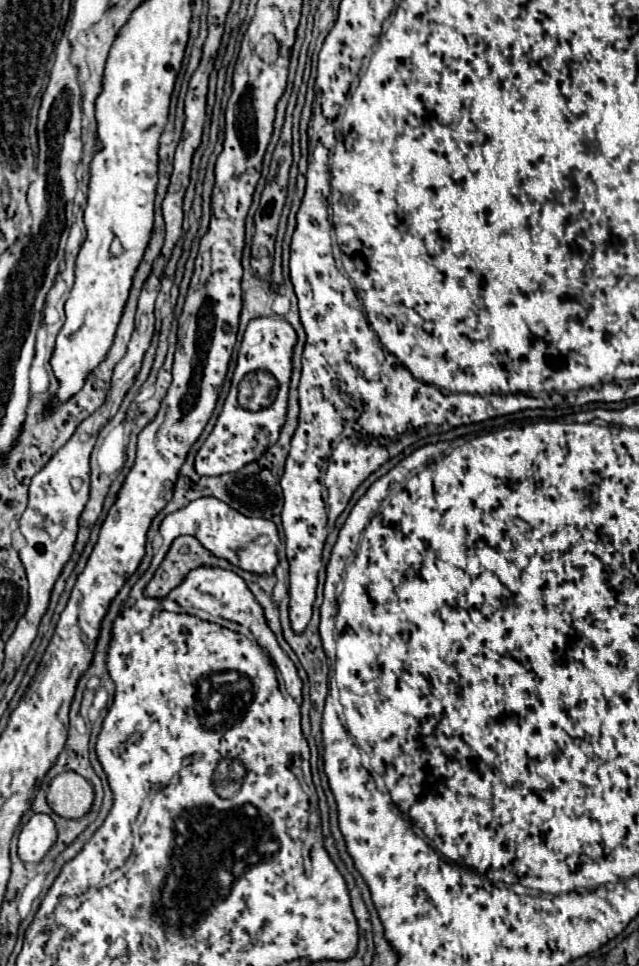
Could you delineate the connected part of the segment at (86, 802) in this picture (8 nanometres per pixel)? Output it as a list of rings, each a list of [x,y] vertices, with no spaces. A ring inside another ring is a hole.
[[[66,771],[56,775],[48,789],[48,805],[64,819],[84,817],[94,803],[92,785],[78,773]]]

